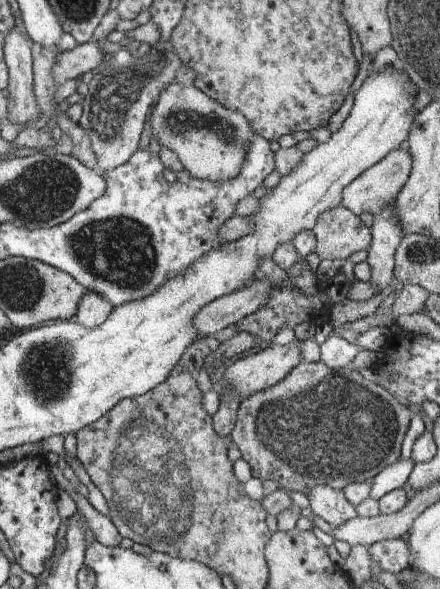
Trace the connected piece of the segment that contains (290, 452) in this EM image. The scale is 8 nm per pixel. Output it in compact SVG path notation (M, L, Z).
M304 360L292 370L288 371L278 382L264 390L249 394L239 401L236 413L236 420L232 430L229 432L231 442L236 444L251 470L251 476L259 478L262 482L276 482L276 486L283 491L296 491L296 494L307 495L313 486L328 485L333 489L340 490L344 485L353 482L362 482L373 479L383 468L394 464L399 460L400 443L405 434L412 412L406 408L398 399L396 400L385 388L377 385L374 381L365 379L359 372L344 367L329 369L324 363L306 363Z

